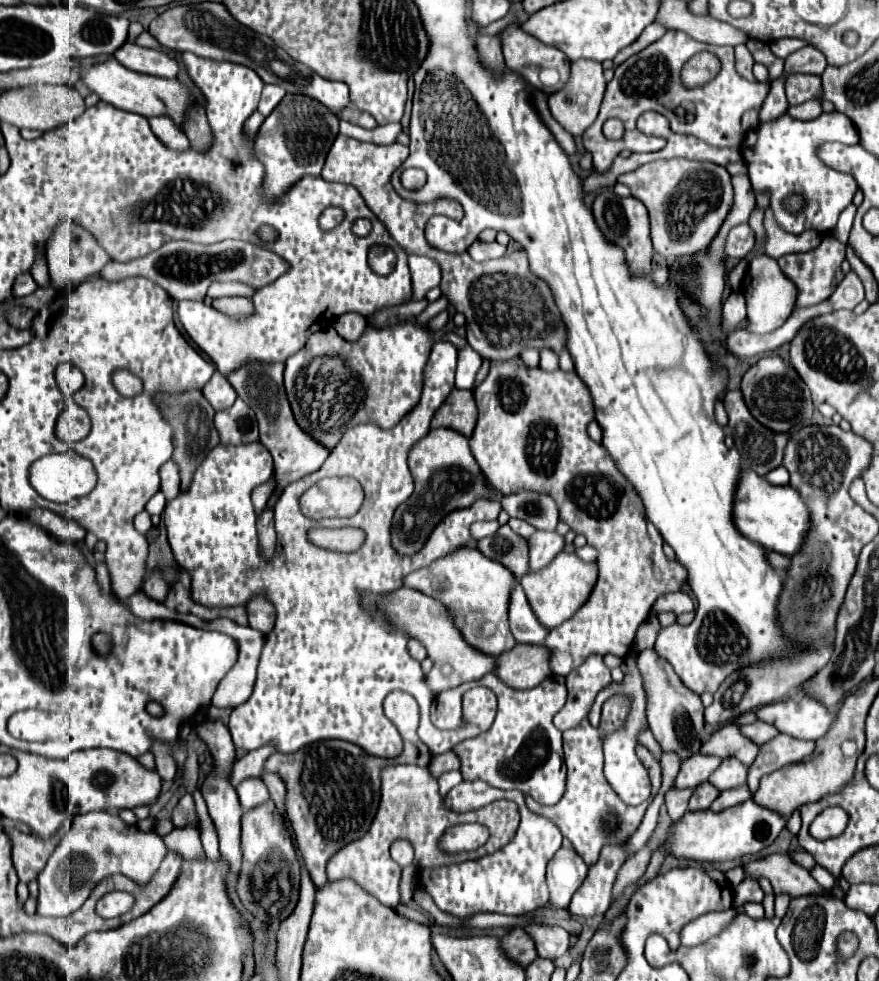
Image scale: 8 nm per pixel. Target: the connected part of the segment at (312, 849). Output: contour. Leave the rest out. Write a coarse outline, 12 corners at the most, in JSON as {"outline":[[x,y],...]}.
{"outline":[[416,727],[404,753],[328,739],[274,753],[316,887],[328,859],[370,829],[380,771],[430,763]]}

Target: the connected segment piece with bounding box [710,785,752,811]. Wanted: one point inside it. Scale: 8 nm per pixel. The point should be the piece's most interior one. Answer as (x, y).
(736, 795)

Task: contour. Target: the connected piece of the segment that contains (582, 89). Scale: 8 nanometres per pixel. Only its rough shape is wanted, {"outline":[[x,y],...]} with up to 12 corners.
{"outline":[[574,61],[568,83],[548,95],[552,117],[581,136],[606,91],[602,65]]}

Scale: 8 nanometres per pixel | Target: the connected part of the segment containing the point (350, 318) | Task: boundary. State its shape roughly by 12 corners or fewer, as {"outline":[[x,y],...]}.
{"outline":[[344,313],[336,319],[336,331],[356,341],[366,329],[366,317]]}

